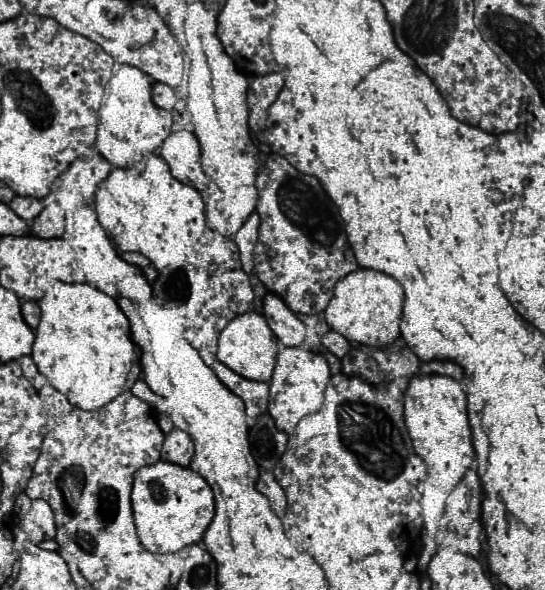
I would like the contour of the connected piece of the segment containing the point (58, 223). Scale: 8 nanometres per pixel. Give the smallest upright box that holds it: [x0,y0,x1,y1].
[32,202,64,238]

